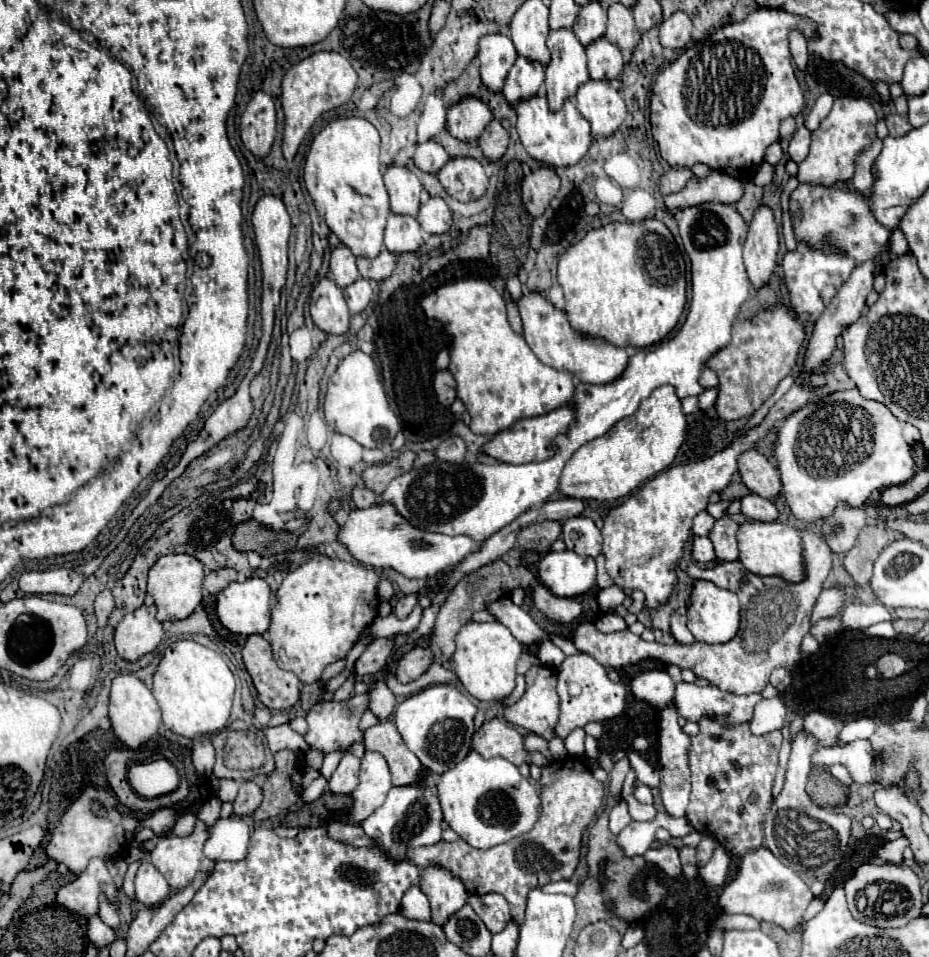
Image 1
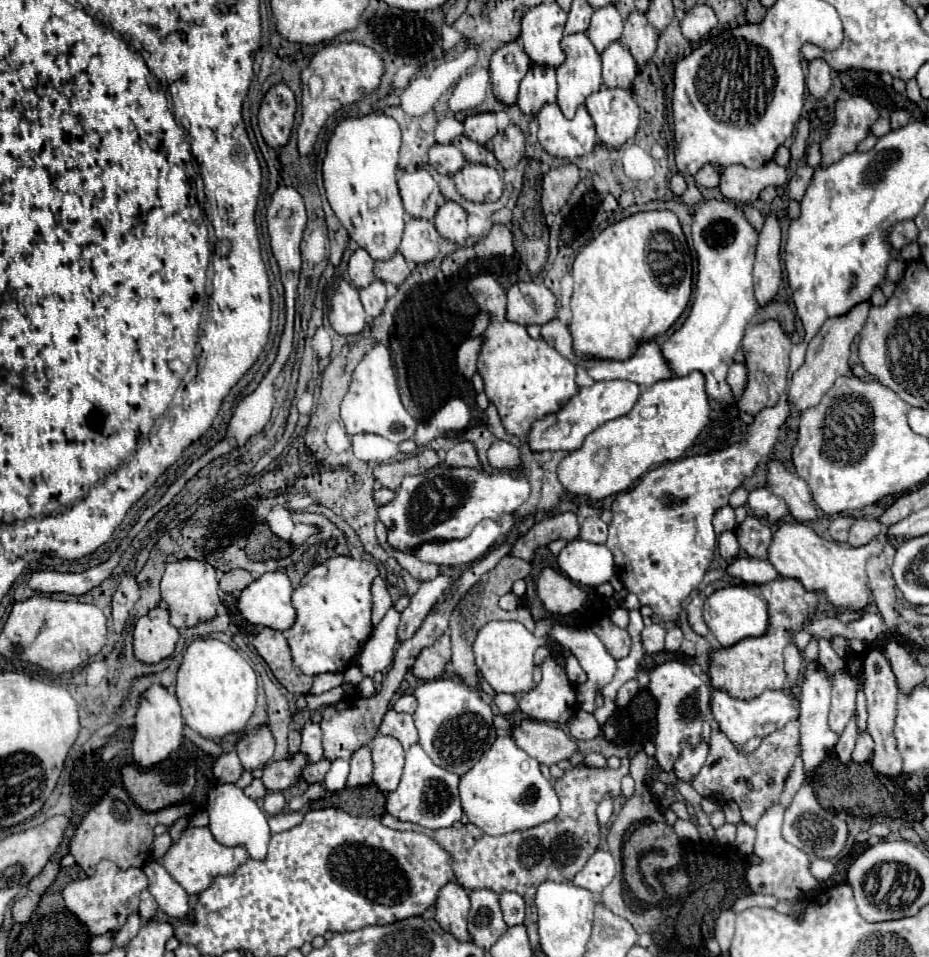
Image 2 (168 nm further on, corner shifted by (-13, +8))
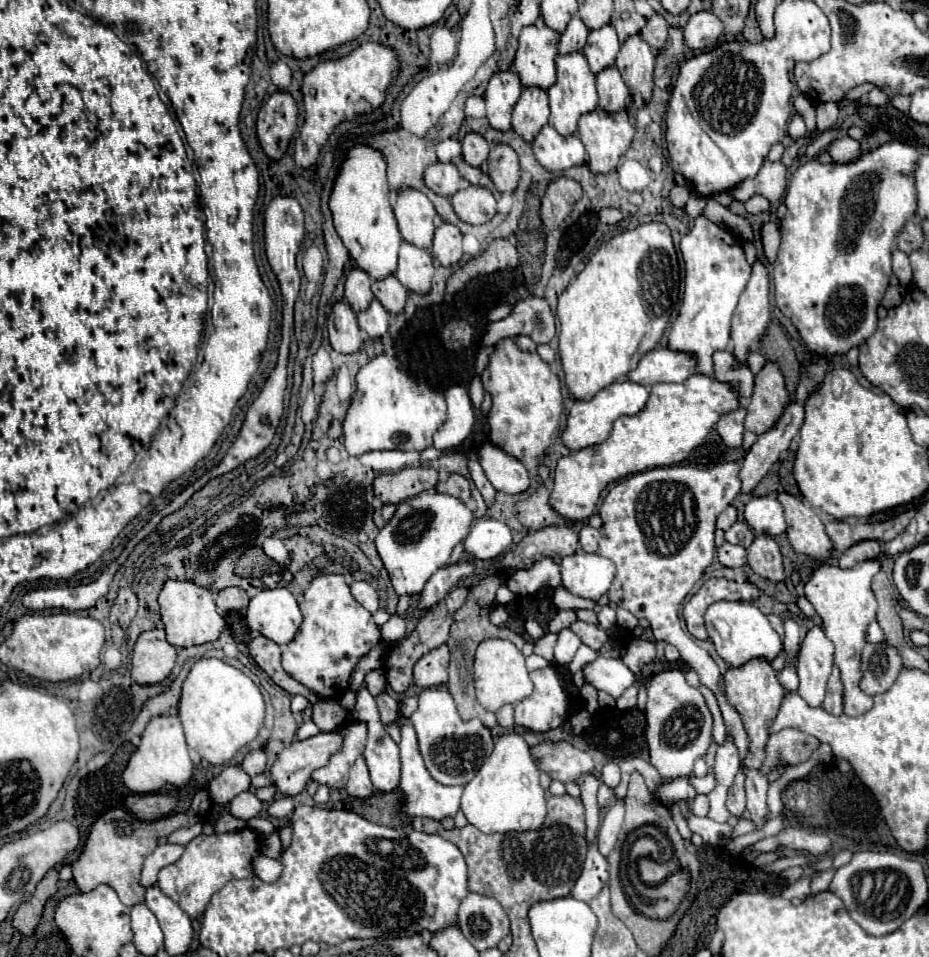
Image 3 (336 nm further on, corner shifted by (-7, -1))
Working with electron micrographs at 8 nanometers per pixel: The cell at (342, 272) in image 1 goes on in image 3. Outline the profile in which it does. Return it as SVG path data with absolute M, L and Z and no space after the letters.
M353 269L347 275L347 281L345 281L345 299L353 307L355 313L359 313L361 309L369 307L369 303L373 301L371 279L369 279L369 275L363 269Z

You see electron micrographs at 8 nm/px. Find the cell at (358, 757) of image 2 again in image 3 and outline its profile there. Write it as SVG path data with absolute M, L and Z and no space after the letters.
M359 757L353 763L353 767L349 771L349 781L345 785L345 791L351 797L369 797L373 793L373 785L371 785L369 771L367 771L367 765L365 765L363 757Z

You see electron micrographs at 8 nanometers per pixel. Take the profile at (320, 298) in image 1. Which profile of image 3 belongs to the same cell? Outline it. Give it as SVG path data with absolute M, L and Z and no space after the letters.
M337 301L327 317L327 331L331 347L339 353L353 353L363 343L363 333L357 325L355 311L345 303Z

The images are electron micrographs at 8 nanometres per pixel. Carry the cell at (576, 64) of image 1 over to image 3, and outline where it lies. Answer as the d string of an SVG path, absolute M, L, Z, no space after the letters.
M567 53L567 55L557 55L557 81L553 87L547 89L549 93L549 105L551 105L551 117L549 123L557 129L561 135L571 135L577 131L577 121L583 113L589 109L597 107L597 91L595 91L595 75L589 69L589 63L583 53Z

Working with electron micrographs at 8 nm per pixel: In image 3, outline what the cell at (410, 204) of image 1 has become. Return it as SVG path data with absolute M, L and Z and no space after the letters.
M401 189L397 193L393 213L405 241L421 245L423 249L431 247L435 207L425 193L419 189Z

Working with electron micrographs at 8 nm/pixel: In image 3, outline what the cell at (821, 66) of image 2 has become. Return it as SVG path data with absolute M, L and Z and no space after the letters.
M793 117L791 123L789 123L789 137L797 141L797 139L801 139L801 137L805 137L805 135L807 135L807 129L805 129L803 117Z

